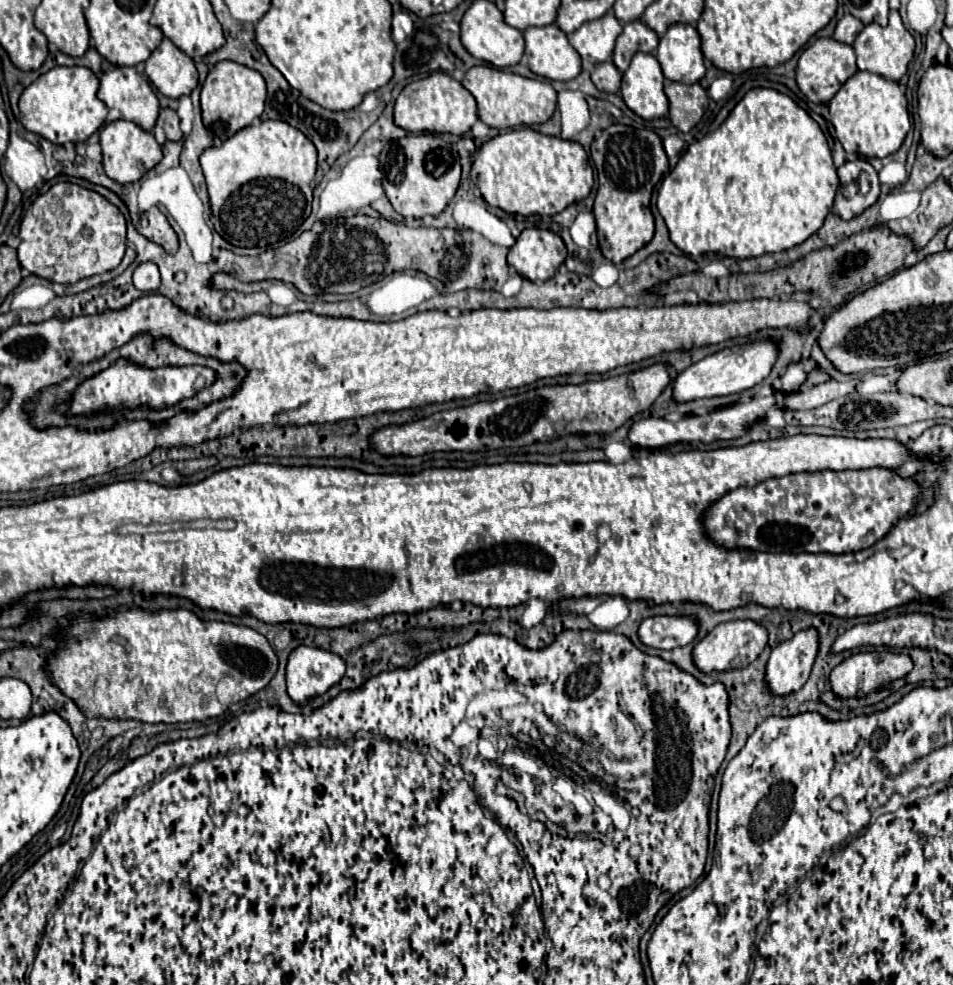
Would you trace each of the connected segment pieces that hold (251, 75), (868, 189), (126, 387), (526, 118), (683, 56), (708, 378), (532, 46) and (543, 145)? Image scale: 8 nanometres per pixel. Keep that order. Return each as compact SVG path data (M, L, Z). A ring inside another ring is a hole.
M231 60L217 62L213 70L207 74L207 80L201 88L203 124L213 138L219 138L225 142L233 134L237 134L241 128L253 124L263 114L265 98L267 98L265 78L257 70L251 70Z
M867 160L845 162L839 168L841 186L835 196L833 212L843 220L859 216L863 210L873 206L879 198L879 178L875 168Z
M121 358L113 362L107 370L97 372L95 376L83 380L71 394L71 408L69 416L75 414L93 414L101 408L109 406L111 410L119 408L139 408L147 406L151 410L163 410L167 406L175 406L177 402L185 398L193 398L199 390L209 388L217 380L217 374L211 368L205 366L163 366L163 368L145 368L139 364L133 364L129 358ZM195 388L195 390L193 390Z
M473 66L465 74L461 84L475 96L479 106L479 118L487 126L499 128L499 130L543 124L553 116L557 106L557 92L549 82L531 80L531 78L511 74L499 68L491 68L491 66Z
M673 24L659 42L657 60L667 80L697 84L705 76L701 36L691 24Z
M757 342L751 346L733 346L725 348L717 354L711 354L697 364L689 366L673 380L673 400L677 404L699 400L699 398L713 398L713 396L729 396L743 390L753 388L761 380L765 380L775 364L777 358L777 342Z
M555 24L525 30L525 56L529 68L549 80L573 80L581 72L581 56Z
M517 128L485 142L477 152L473 172L479 172L477 186L489 206L497 206L509 214L521 214L521 216L531 214L555 216L563 212L569 204L587 198L593 188L593 170L589 166L587 152L583 150L581 144L555 136L543 136L531 128Z

